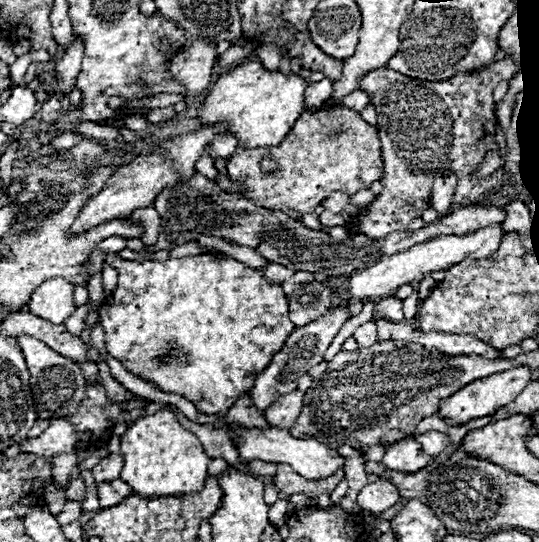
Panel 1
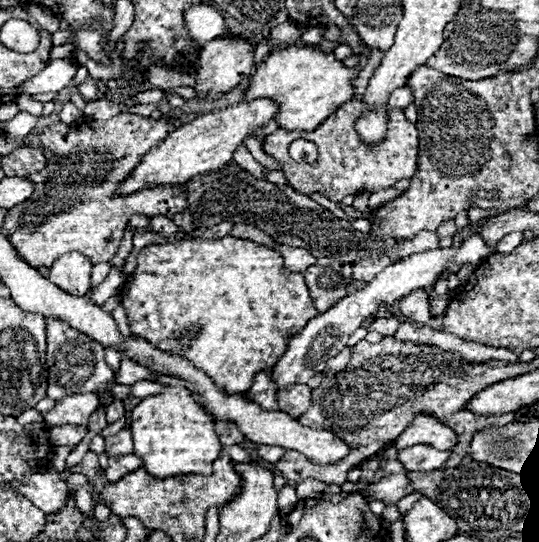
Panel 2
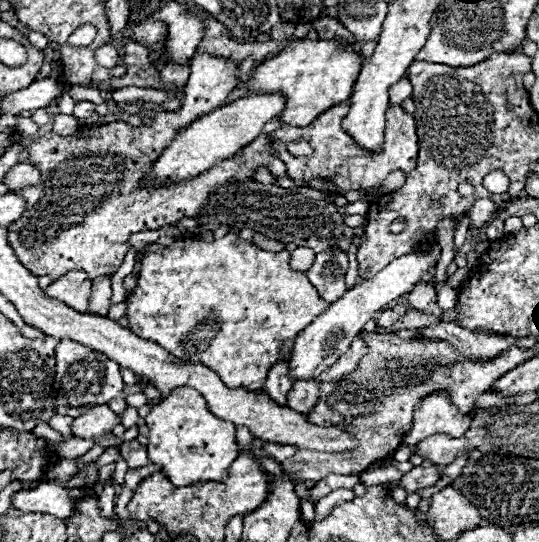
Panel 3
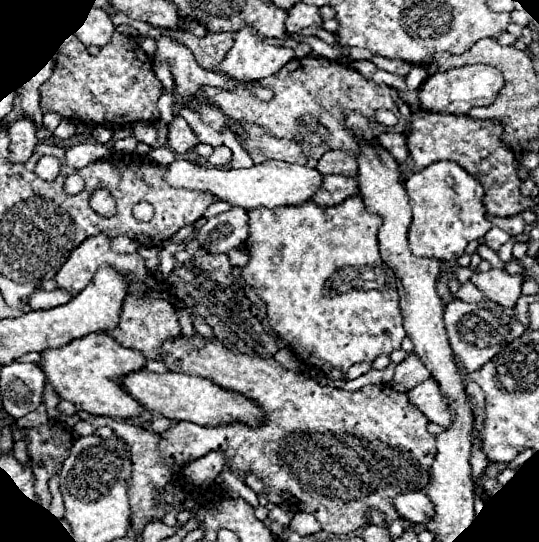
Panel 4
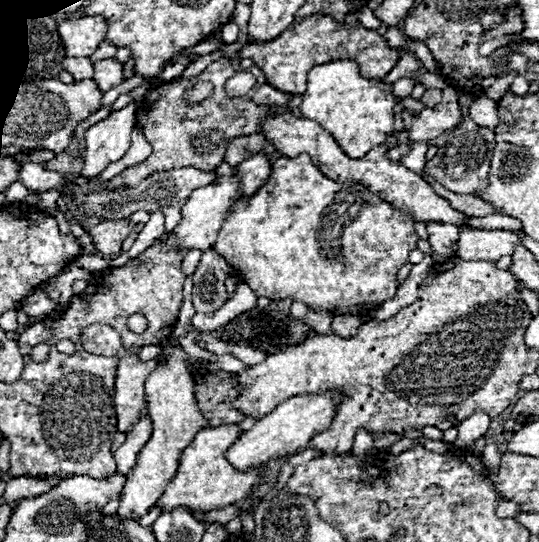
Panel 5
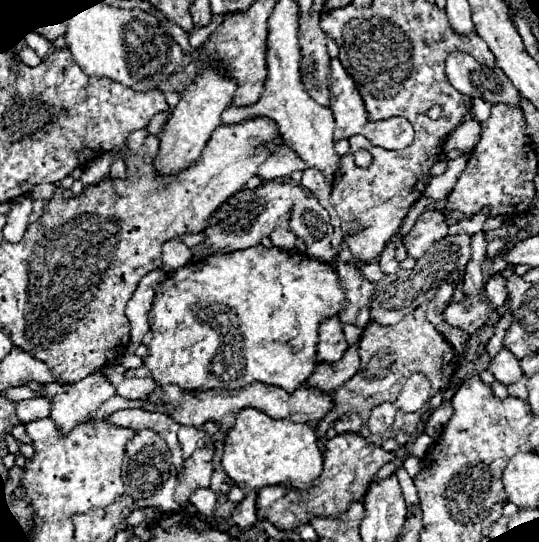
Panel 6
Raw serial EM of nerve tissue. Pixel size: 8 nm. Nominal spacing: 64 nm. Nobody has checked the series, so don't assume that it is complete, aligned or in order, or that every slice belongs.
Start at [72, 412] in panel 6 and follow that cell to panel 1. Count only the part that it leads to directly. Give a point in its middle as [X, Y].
[54, 301]

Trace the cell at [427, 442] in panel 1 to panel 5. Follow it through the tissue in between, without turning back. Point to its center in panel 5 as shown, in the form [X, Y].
[109, 140]

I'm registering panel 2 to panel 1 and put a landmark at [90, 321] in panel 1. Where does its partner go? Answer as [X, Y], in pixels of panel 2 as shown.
[113, 295]

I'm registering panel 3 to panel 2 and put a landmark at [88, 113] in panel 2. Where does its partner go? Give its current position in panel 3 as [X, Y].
[83, 126]

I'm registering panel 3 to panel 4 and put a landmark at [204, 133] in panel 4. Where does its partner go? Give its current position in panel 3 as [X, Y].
[414, 320]

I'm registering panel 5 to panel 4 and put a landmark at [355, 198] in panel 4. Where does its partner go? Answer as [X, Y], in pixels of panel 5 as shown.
[278, 159]

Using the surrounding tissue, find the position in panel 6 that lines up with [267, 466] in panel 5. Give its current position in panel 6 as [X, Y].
[184, 96]

